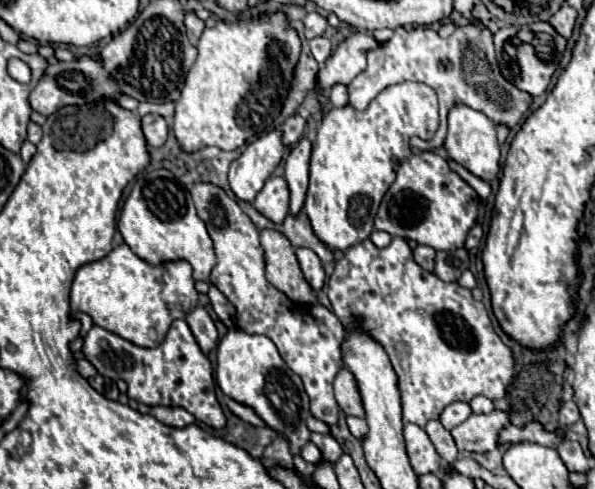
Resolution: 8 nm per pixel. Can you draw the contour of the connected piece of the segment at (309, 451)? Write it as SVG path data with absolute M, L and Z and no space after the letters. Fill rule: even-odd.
M307 443L303 449L301 449L301 457L305 459L305 461L309 461L309 463L317 463L319 459L321 459L321 453L319 453L319 449L315 447L315 443Z

